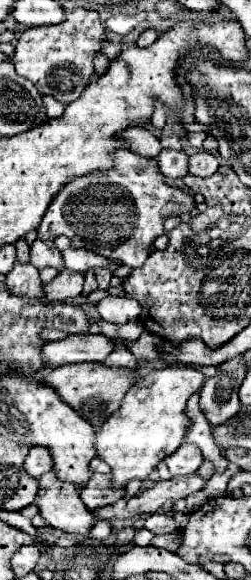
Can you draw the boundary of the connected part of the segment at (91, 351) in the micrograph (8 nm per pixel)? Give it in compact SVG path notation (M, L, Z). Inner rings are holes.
M87 334L87 336L67 336L57 342L47 342L43 346L43 358L49 362L49 368L63 364L81 364L81 362L97 362L103 364L105 358L113 352L113 340L103 334Z

